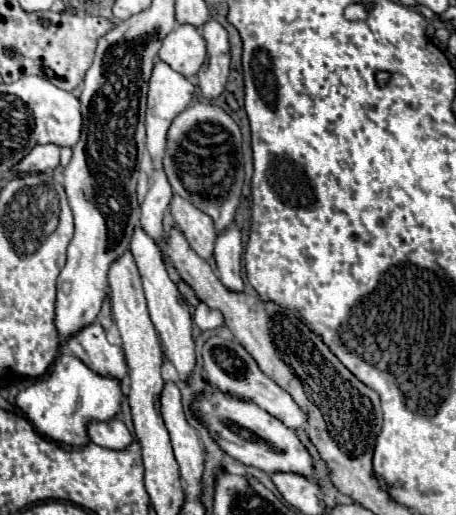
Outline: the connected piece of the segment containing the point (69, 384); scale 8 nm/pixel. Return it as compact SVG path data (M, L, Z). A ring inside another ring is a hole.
M63 352L53 362L51 372L17 394L17 406L25 412L35 430L55 442L83 446L89 442L85 438L85 422L97 418L101 422L111 420L119 412L121 382L111 376L99 376L87 368L77 356Z

